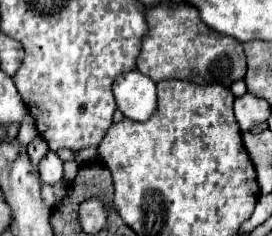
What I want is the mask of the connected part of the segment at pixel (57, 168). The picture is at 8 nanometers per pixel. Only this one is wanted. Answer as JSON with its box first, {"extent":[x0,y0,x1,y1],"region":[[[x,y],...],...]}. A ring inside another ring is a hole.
{"extent":[38,151,62,183],"region":[[[48,151],[46,157],[38,163],[38,169],[40,169],[40,175],[42,175],[42,181],[44,183],[58,183],[62,181],[62,161],[58,159],[56,153]]]}

